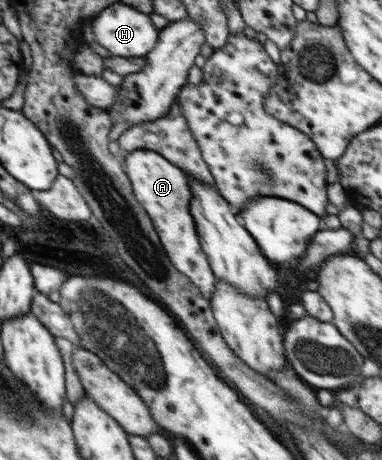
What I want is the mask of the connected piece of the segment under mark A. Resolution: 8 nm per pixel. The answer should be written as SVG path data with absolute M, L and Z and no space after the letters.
M149 149L131 151L126 156L123 166L133 194L151 217L170 261L209 301L215 290L217 278L211 270L207 255L201 248L196 224L189 210L192 194L187 175L162 154Z

